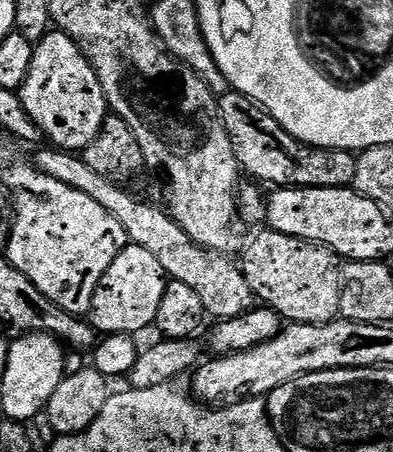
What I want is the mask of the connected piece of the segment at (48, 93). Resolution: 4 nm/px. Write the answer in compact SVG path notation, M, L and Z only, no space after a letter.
M58 30L49 31L39 39L39 43L35 45L33 62L29 62L29 74L25 74L25 82L17 91L21 106L25 106L25 114L33 118L40 133L44 137L48 136L51 139L48 141L54 147L64 152L82 153L83 148L89 146L93 138L97 138L105 118L109 115L105 90L97 78L95 67L85 58L77 42L73 42L69 34Z

